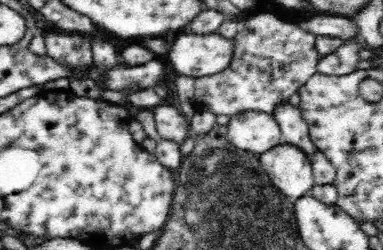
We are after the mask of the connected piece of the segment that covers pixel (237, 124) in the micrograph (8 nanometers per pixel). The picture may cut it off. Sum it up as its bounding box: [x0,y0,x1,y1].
[226,111,283,155]

